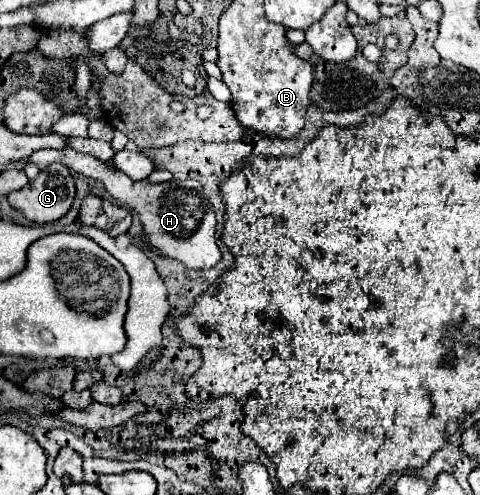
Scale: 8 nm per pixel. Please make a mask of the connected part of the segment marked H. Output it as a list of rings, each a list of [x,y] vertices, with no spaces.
[[[72,148],[40,150],[40,152],[34,152],[28,158],[28,162],[36,164],[40,170],[48,168],[52,162],[60,162],[78,174],[84,174],[84,176],[94,178],[96,182],[102,182],[102,186],[110,192],[110,196],[118,204],[128,206],[140,214],[140,222],[144,226],[144,234],[146,234],[150,246],[160,250],[160,254],[164,254],[166,258],[174,258],[192,270],[212,268],[220,262],[222,254],[220,254],[220,250],[216,246],[216,238],[214,238],[216,214],[204,202],[202,192],[200,192],[200,184],[196,180],[182,180],[182,182],[170,180],[164,184],[152,184],[148,180],[134,182],[124,172],[114,170],[108,164],[104,164],[88,154],[82,154],[78,150],[72,150]]]

